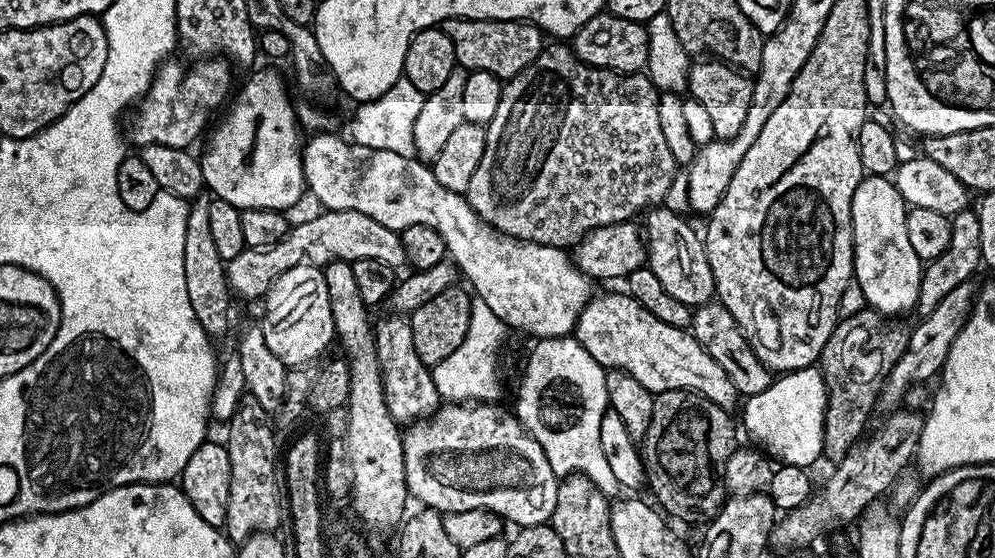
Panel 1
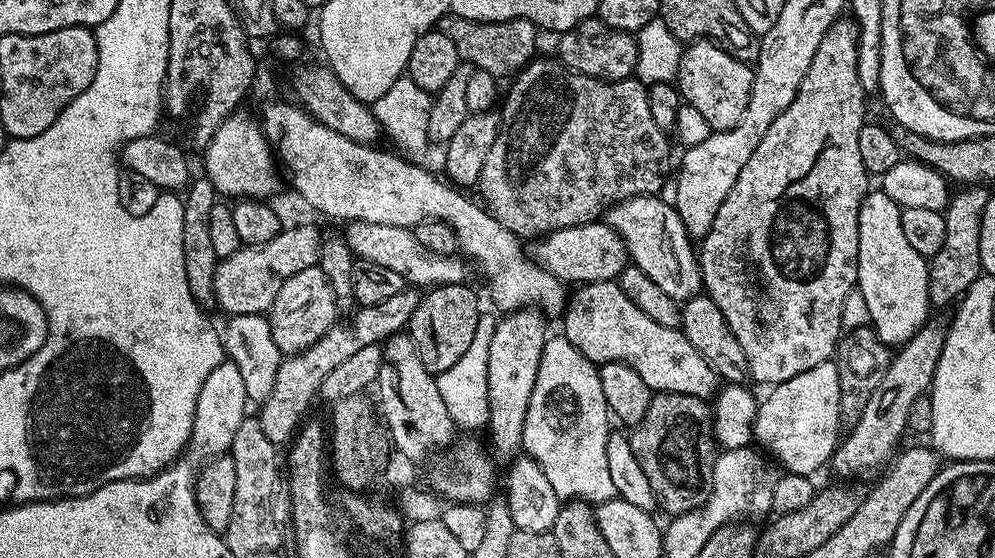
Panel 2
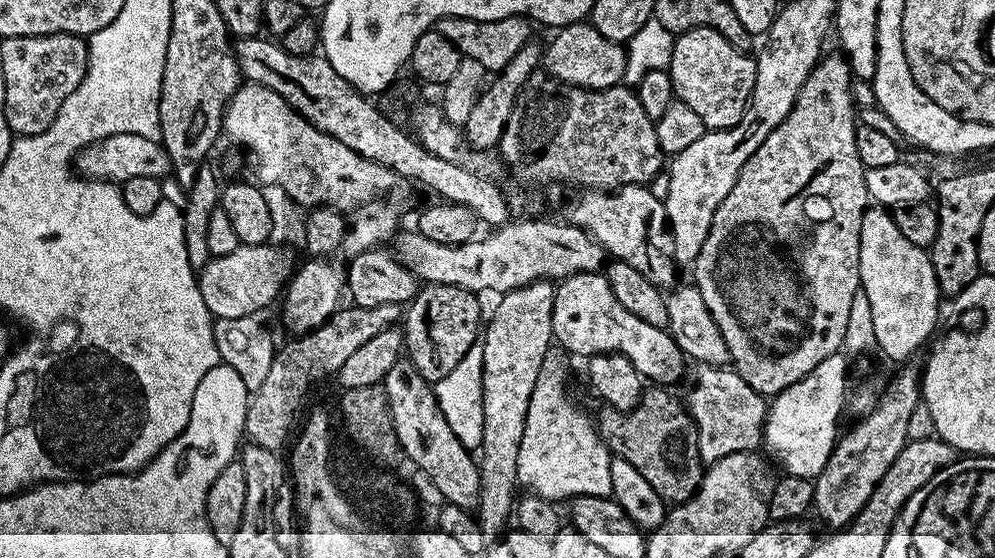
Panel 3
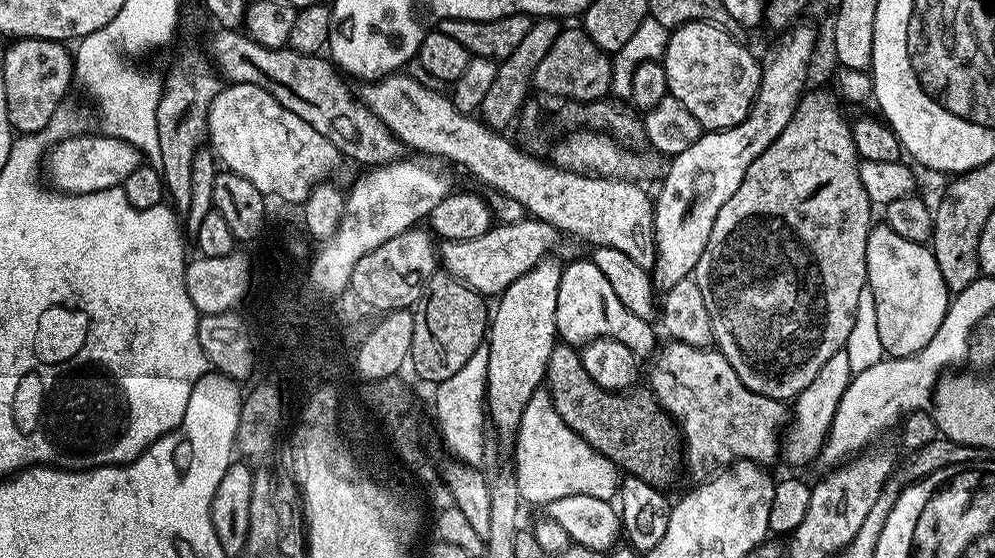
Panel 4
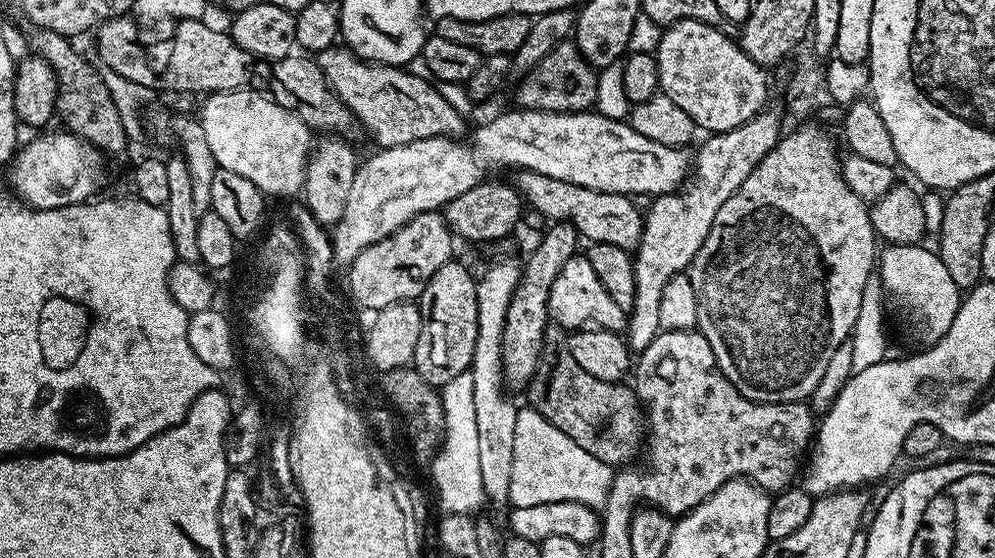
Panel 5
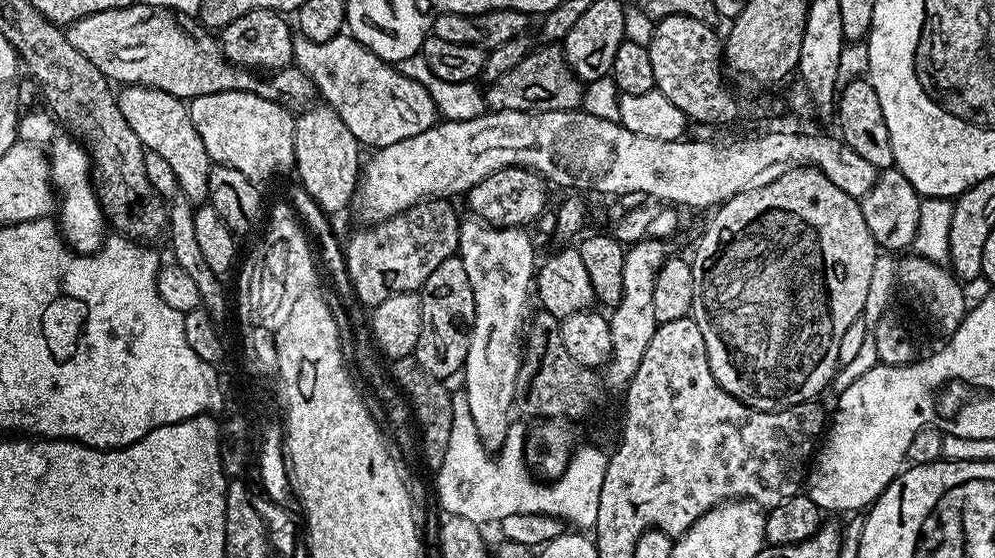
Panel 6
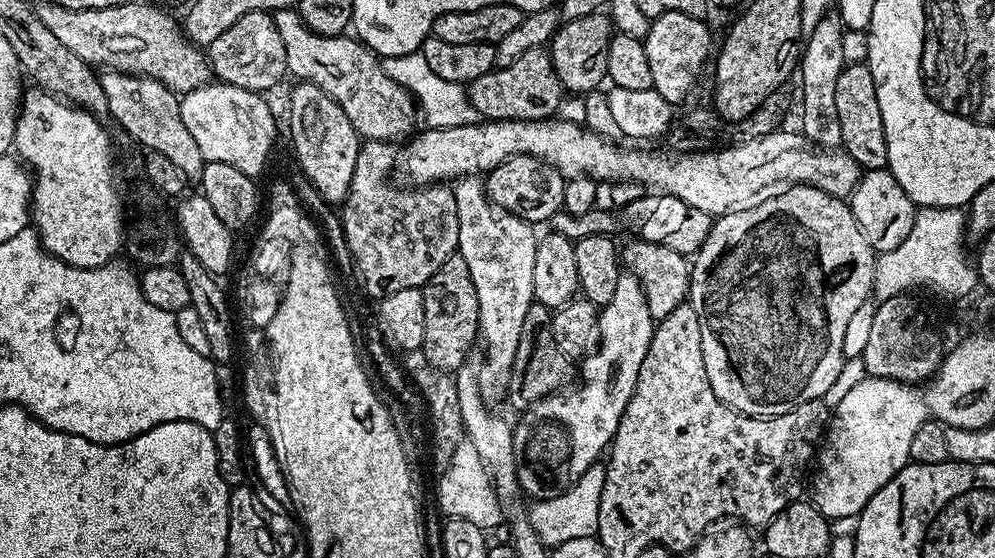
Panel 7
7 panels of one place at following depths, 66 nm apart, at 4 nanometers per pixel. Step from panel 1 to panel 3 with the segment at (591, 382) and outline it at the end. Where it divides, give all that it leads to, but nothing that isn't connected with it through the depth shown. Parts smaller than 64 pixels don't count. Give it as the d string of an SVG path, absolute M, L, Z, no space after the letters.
M550 354L542 362L538 380L530 395L525 434L518 450L517 476L521 485L529 484L535 495L549 502L571 501L576 496L611 497L610 462L612 456L600 439L597 425L572 401L568 393L568 364Z

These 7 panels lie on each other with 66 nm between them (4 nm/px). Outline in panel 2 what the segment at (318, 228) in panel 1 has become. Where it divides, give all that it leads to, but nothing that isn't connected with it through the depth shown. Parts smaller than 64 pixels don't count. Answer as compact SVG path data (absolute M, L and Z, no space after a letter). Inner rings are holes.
M353 220L345 228L348 229L342 232L342 239L353 257L366 262L378 262L378 266L386 266L390 270L395 270L397 274L402 274L402 278L409 285L463 284L469 279L469 265L459 255L443 256L437 252L428 251L426 246L420 245L414 238L410 228L382 226L382 222L366 222L365 220ZM296 224L293 228L281 227L280 233L270 242L262 242L262 246L242 246L234 254L223 257L216 265L214 274L214 294L216 295L215 307L221 308L228 316L238 314L264 314L271 308L274 298L278 298L278 290L294 274L302 274L302 270L317 267L320 259L320 242L322 232L312 224Z

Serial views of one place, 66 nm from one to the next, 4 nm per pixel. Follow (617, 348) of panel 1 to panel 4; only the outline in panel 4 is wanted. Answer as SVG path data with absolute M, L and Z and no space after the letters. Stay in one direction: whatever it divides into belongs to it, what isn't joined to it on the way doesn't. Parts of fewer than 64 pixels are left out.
M590 258L576 260L573 264L565 263L563 269L562 282L558 282L558 310L554 310L556 334L563 343L583 346L590 340L605 336L622 342L622 346L630 346L637 358L645 358L655 351L657 344L651 323L638 318L638 314L630 314L630 310L622 306L610 281Z

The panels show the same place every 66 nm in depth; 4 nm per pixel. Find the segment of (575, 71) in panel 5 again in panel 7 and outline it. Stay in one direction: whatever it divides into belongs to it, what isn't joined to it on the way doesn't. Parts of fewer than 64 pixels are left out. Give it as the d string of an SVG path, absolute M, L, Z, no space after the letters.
M547 47L526 50L522 58L510 62L510 66L495 67L492 71L482 74L482 78L474 78L474 82L467 85L470 102L474 102L474 110L484 120L546 120L557 115L560 103L566 99L566 93L558 74L552 65L552 53Z

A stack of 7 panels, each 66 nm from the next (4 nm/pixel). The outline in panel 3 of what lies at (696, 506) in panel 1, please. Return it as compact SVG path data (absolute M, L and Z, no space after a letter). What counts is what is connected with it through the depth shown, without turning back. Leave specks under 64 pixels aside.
M664 386L645 387L638 406L628 412L601 407L598 431L612 456L621 456L658 490L665 505L684 504L699 489L706 465L700 458L698 430L683 399L675 400Z

